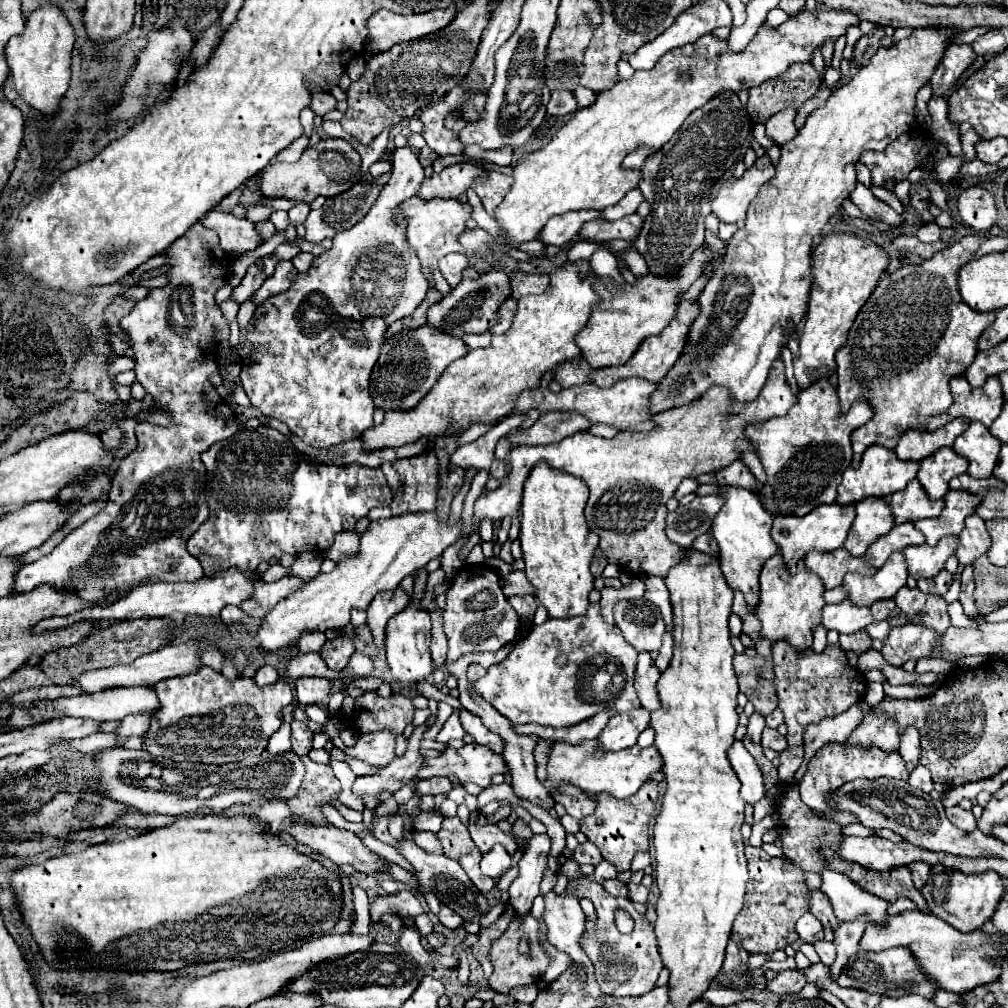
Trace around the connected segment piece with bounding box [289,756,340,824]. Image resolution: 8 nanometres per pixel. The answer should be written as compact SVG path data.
M304 756L306 776L300 786L298 798L289 802L289 808L293 814L299 815L314 824L328 824L324 816L320 814L318 806L322 802L332 802L340 792L340 782L334 776L330 764L316 764Z

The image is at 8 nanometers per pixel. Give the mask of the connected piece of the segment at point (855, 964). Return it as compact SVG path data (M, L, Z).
M890 948L884 952L866 952L856 954L852 960L844 966L842 974L836 978L838 986L846 988L858 988L866 992L880 992L886 996L904 996L904 994L920 994L924 998L932 998L932 992L938 988L934 982L930 982L922 972L916 960L912 958L908 948Z

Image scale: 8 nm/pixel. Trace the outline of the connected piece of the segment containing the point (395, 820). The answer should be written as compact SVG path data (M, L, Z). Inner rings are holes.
M392 814L389 824L388 824L388 830L389 833L396 839L400 840L402 839L404 836L404 821L401 818L400 815L398 814Z

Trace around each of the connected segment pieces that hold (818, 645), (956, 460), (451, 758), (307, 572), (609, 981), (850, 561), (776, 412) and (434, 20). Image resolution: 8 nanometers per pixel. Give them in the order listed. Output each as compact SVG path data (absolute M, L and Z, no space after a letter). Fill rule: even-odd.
M816 626L812 650L814 650L814 652L822 652L822 650L826 648L826 644L828 644L828 640L826 640L826 628L824 628L824 626Z
M940 448L932 456L920 462L918 480L930 500L940 500L948 492L948 482L954 476L964 474L968 468L968 460L958 456L952 448Z
M466 744L460 750L448 748L440 756L424 758L418 776L410 778L408 786L414 786L424 778L454 774L460 780L460 784L474 782L480 788L488 788L492 784L494 774L506 774L506 772L508 768L500 754L494 754L492 750L480 744Z
M304 552L300 556L294 558L294 564L290 566L290 576L300 576L302 580L310 580L320 572L320 564L322 564L322 556L320 554L310 554Z
M582 882L578 886L578 898L590 898L596 908L598 922L594 928L590 922L586 922L582 946L594 964L596 982L600 984L602 992L612 994L612 996L642 996L642 994L654 990L658 974L664 964L660 960L660 954L656 948L656 936L654 936L654 930L650 928L648 920L634 910L634 906L628 898L614 898L600 884ZM618 908L626 910L634 920L634 930L630 934L622 934L616 928L614 912Z
M840 548L836 552L828 552L828 554L806 556L806 564L814 574L820 576L826 590L838 588L848 572L860 572L862 576L872 576L876 572L874 568L866 566L864 558L848 556L848 552L844 548Z
M778 358L770 370L768 382L764 384L760 396L752 404L734 404L722 386L714 386L704 396L694 400L694 406L680 406L680 408L672 408L672 410L654 414L654 428L650 432L638 432L638 434L618 432L614 438L600 438L600 436L592 436L588 432L578 432L556 444L514 446L510 452L508 472L500 480L500 486L496 490L488 490L488 492L480 494L474 502L476 526L472 532L476 532L480 528L480 522L486 518L490 518L492 522L504 520L506 516L512 520L518 518L524 482L526 482L530 470L538 462L544 460L550 464L550 468L578 476L590 488L590 498L588 498L588 504L584 510L586 524L594 534L600 536L600 550L608 564L618 566L620 572L628 572L628 576L632 576L632 578L642 578L642 576L664 578L664 576L668 576L670 568L674 568L676 564L686 560L686 550L680 548L678 544L670 542L664 534L666 500L672 498L672 494L676 492L678 484L684 478L696 478L706 472L716 472L718 468L724 468L732 460L736 460L742 450L748 450L750 442L744 438L744 428L748 424L766 422L774 416L784 416L794 404L796 404L796 396L792 396L788 384L786 384L784 364Z
M456 8L432 10L424 14L394 14L390 10L380 10L368 20L368 40L364 44L364 52L384 52L394 44L408 42L414 38L422 38L444 28L456 14Z

